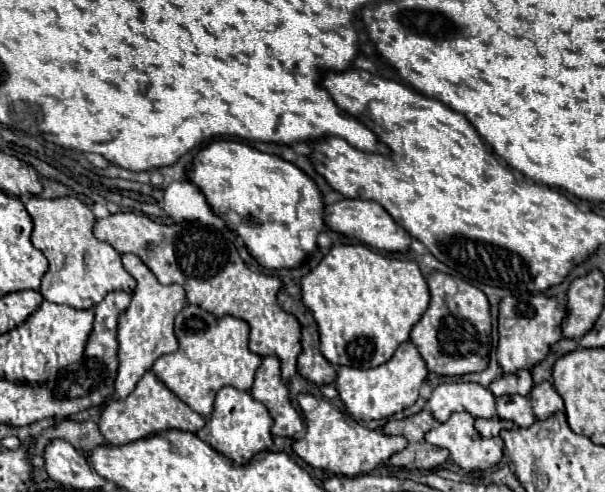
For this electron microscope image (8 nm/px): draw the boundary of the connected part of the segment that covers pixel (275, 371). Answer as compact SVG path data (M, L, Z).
M266 356L262 360L260 368L256 370L250 394L268 408L274 420L272 426L274 436L292 438L304 428L302 416L296 412L296 408L290 402L288 382L284 382L280 376L280 360L276 356Z

